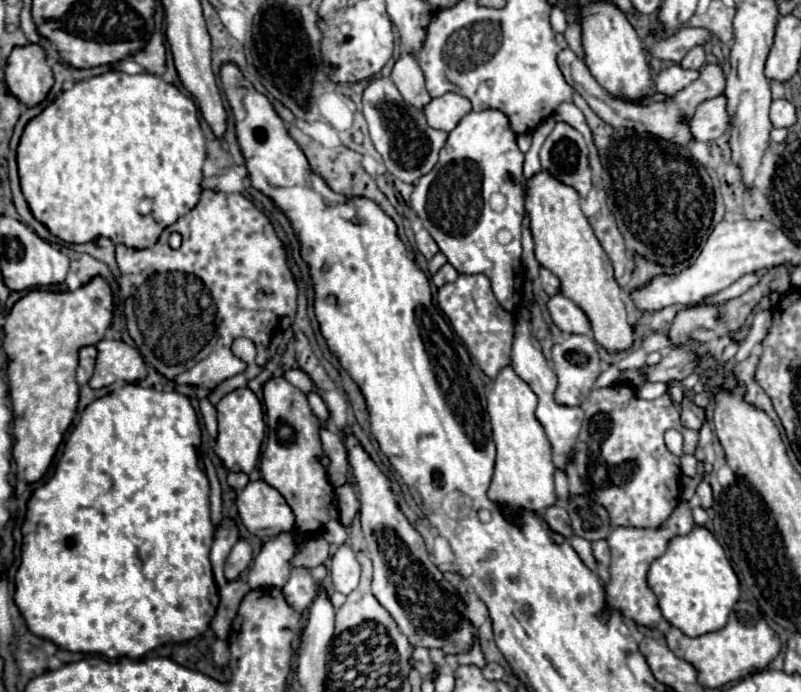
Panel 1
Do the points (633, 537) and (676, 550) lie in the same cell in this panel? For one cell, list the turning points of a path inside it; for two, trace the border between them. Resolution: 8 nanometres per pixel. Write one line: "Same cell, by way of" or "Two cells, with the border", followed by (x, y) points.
Two cells, with the border (647, 583), (647, 572), (650, 565), (657, 558), (663, 556), (667, 549), (667, 544), (675, 536), (688, 534), (694, 528), (694, 525)

